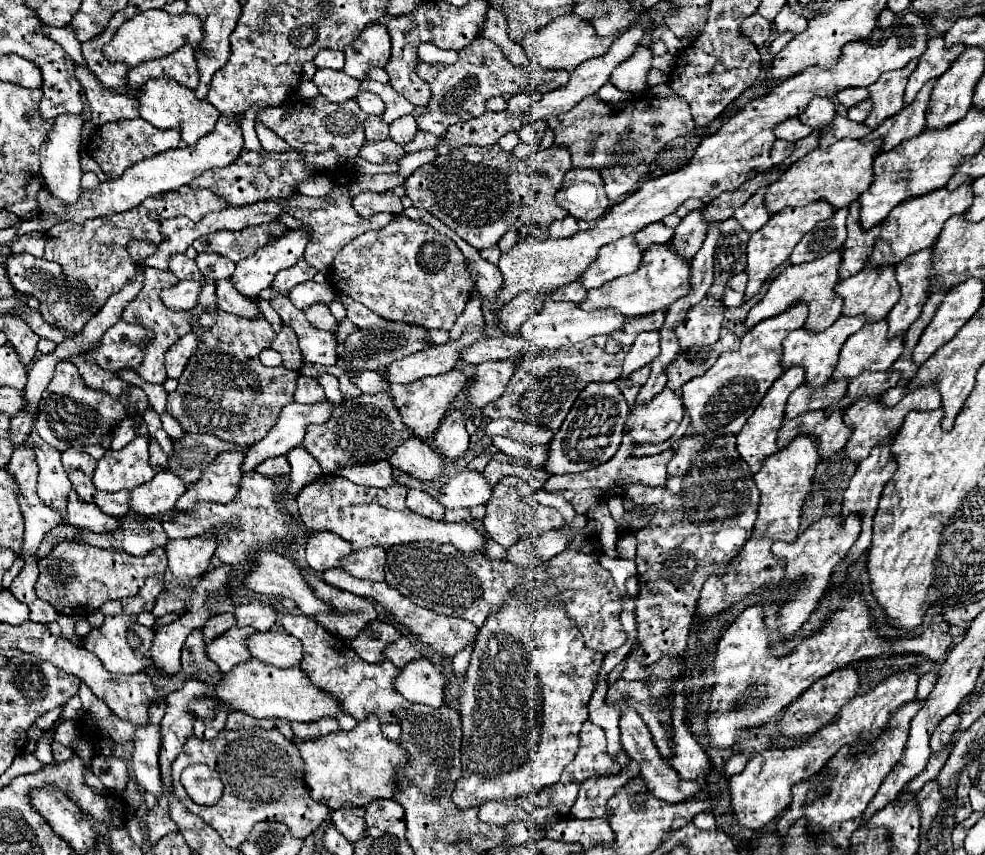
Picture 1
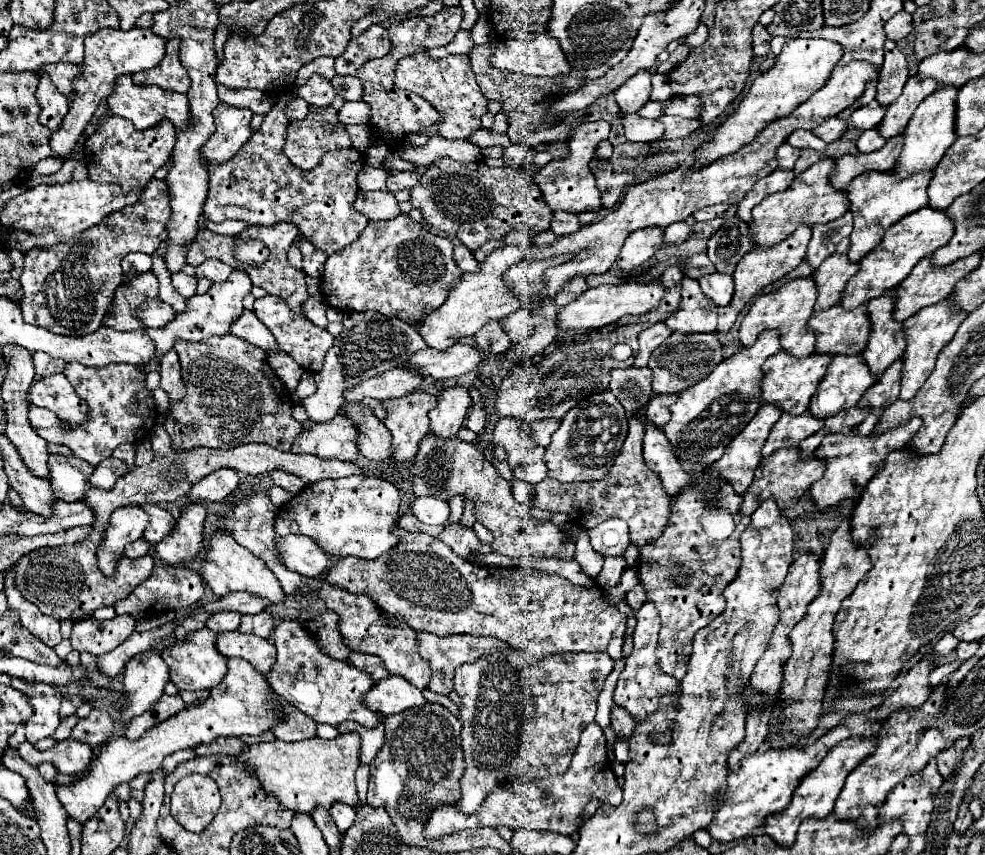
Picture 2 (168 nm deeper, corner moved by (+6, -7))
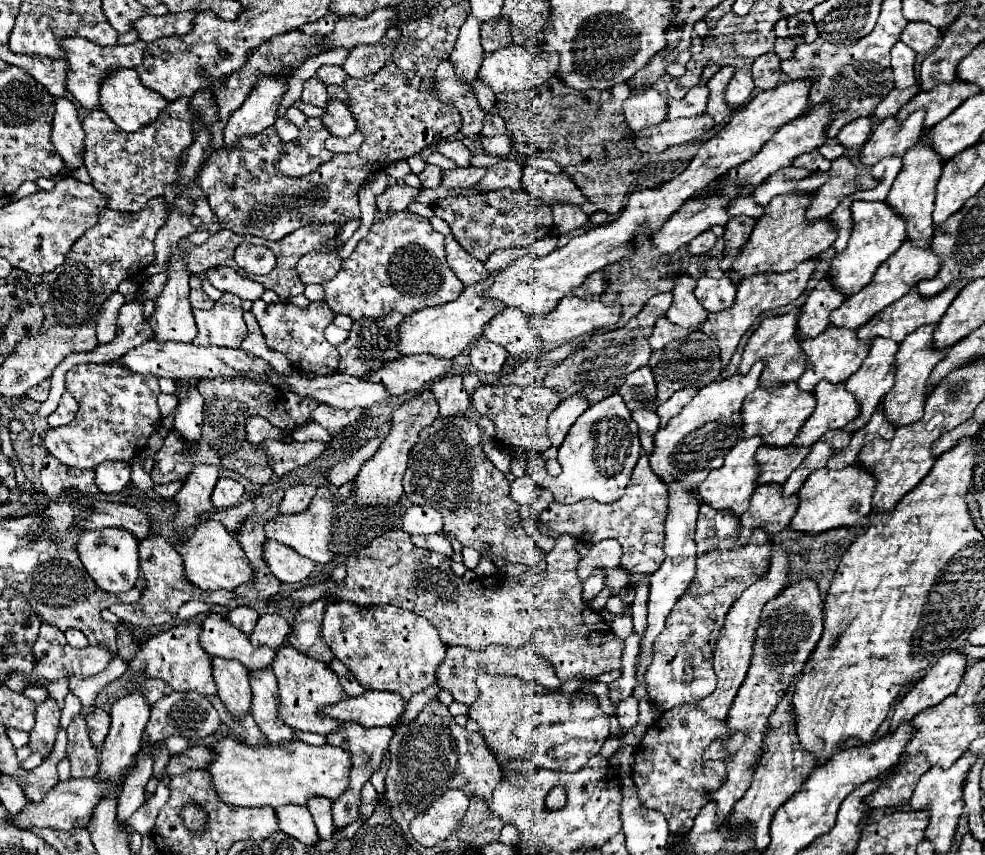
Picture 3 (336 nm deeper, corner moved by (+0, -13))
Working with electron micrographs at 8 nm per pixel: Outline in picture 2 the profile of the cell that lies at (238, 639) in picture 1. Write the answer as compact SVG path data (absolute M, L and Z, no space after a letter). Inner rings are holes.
M208 628L196 630L186 634L184 642L166 644L162 650L162 658L170 668L170 680L178 690L210 690L214 688L226 674L226 658L218 654L216 646L216 634Z

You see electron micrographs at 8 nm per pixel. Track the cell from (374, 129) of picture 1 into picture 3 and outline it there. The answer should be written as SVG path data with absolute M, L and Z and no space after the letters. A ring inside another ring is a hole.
M354 132L352 136L348 138L336 138L336 136L330 136L326 140L326 148L332 150L332 152L354 152L356 148L360 148L364 140L364 134L362 132Z

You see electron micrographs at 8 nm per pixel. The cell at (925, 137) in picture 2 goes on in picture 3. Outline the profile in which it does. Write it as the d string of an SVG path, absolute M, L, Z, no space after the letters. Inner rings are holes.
M924 128L924 132L920 134L920 140L916 140L916 144L912 148L908 148L908 152L904 152L902 170L896 176L896 180L890 188L890 194L886 198L886 202L908 222L906 238L918 246L926 246L932 242L934 222L932 222L930 214L934 208L936 184L938 184L938 178L942 176L942 168L944 168L944 160L938 156L938 152L928 142L930 132L932 132L932 128Z

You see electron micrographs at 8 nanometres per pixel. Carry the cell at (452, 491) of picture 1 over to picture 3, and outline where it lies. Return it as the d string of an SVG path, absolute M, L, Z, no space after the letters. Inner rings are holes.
M410 506L402 516L402 530L408 534L438 534L442 524L440 512L430 506Z

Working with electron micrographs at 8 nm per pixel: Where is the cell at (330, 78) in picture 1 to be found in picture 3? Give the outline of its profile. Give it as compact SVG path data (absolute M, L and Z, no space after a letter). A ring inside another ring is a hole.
M312 76L310 80L304 82L304 90L302 90L302 102L310 104L310 106L318 106L324 108L324 104L328 104L328 94L326 94L326 86L322 84L322 80L318 76Z

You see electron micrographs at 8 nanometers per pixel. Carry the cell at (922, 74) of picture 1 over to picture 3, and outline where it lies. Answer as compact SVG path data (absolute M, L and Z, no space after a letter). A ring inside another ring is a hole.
M920 108L912 112L906 120L898 120L898 116L892 116L892 118L886 118L882 124L878 124L870 140L860 150L864 164L872 166L874 162L890 154L902 156L906 148L910 148L918 140L922 132L924 116L926 116L924 108Z

